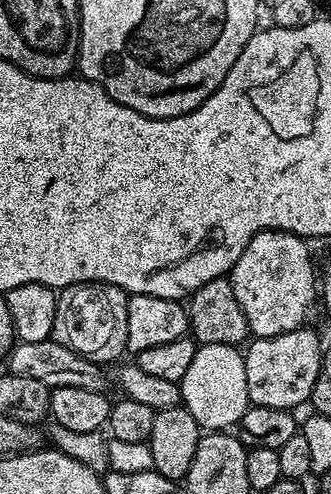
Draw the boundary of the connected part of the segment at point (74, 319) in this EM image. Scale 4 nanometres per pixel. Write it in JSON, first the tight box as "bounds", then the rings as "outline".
{"bounds":[52,284,130,366],"outline":[[[72,284],[57,292],[52,339],[75,350],[93,364],[108,366],[127,352],[127,312],[130,293],[114,284]]]}

